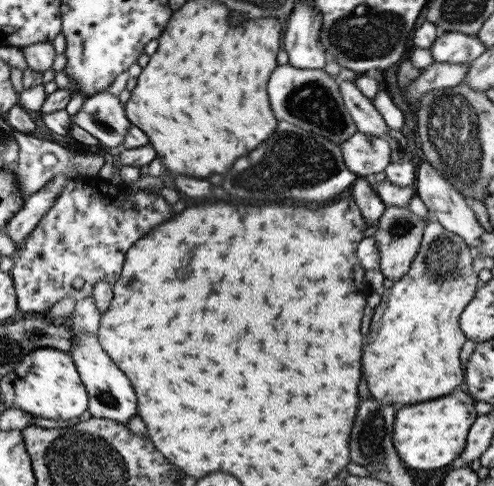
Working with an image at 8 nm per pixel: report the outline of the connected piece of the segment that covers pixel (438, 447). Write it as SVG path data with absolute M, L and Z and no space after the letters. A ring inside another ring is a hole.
M463 388L441 398L422 403L412 403L397 409L393 422L393 445L398 456L408 468L436 470L457 463L465 451L467 436L478 416L476 401Z

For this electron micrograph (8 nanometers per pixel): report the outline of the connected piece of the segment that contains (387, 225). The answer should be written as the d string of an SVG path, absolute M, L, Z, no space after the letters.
M387 206L377 222L376 232L373 237L377 243L380 254L380 271L384 277L396 282L408 273L412 261L416 258L421 242L425 223L422 218L410 211L408 207Z

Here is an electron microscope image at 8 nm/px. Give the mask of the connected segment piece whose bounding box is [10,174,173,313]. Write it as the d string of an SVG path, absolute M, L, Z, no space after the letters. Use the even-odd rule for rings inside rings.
M95 176L68 179L62 192L54 201L53 207L44 214L33 232L18 244L11 258L14 261L10 276L17 295L17 308L24 313L42 313L66 298L78 302L93 297L94 285L108 281L114 285L121 276L127 250L143 236L150 234L162 222L172 218L172 207L159 192L153 188L129 191L125 184L114 185L108 179ZM82 278L82 289L75 290L73 281Z

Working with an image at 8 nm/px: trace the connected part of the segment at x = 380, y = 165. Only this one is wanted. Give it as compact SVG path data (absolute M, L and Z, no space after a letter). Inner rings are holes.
M357 130L340 145L345 165L358 176L376 175L390 162L390 145L382 137Z

